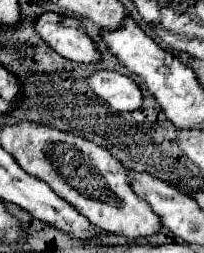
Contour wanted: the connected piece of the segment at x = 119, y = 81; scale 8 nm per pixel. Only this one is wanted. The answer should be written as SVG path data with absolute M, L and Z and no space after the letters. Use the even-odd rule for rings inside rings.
M95 71L87 81L95 95L105 99L115 111L137 111L143 107L139 85L121 73Z

